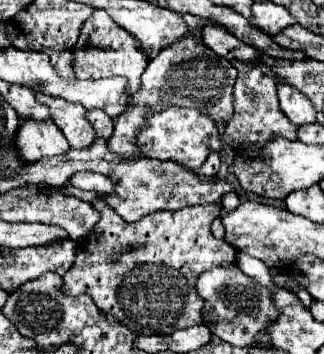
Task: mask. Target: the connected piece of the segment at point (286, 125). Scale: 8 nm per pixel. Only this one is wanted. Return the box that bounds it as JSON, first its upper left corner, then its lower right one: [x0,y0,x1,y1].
[224,67,296,151]

